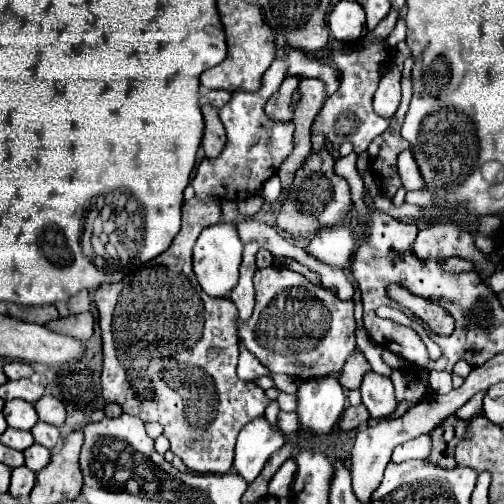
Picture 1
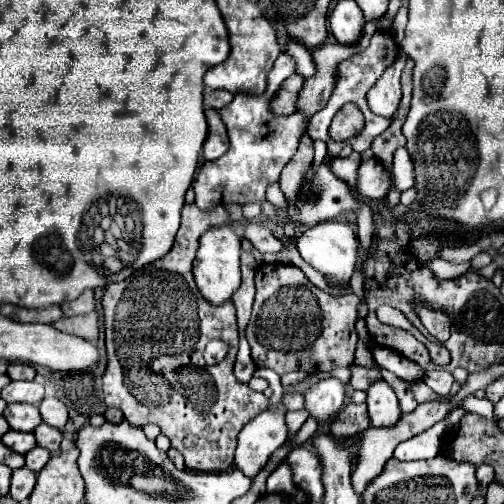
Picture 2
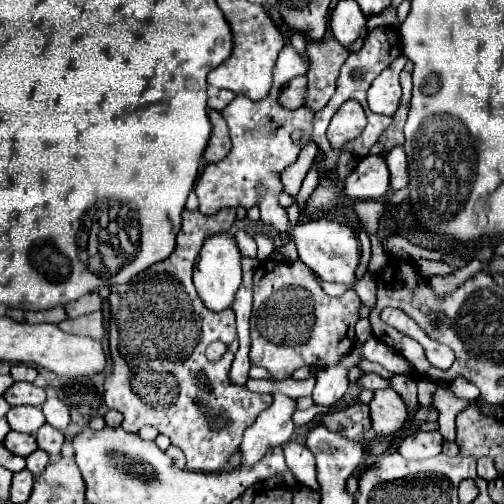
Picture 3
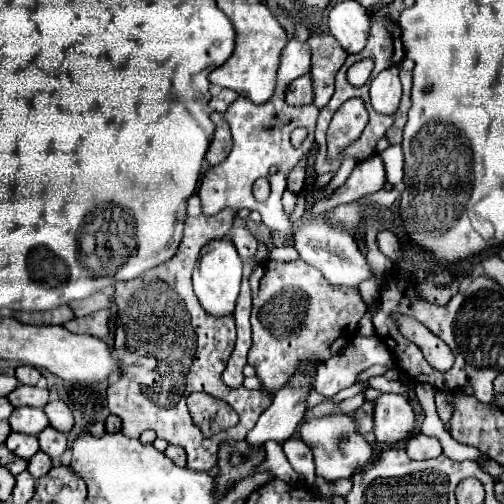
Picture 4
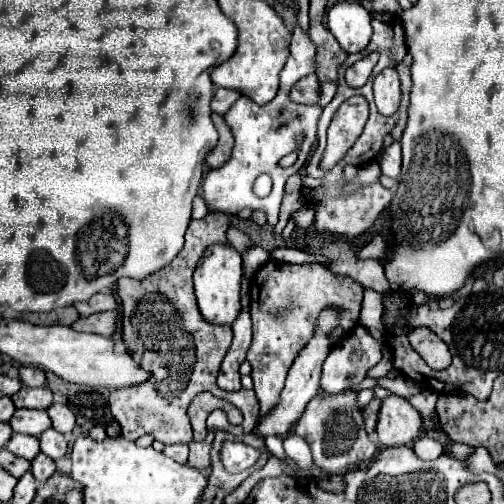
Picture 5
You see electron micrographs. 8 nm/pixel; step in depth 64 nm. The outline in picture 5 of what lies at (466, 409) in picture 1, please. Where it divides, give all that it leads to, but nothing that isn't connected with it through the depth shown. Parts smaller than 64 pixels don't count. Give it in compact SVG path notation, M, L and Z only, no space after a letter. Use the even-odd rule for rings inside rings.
M420 436L420 438L414 442L412 450L414 450L416 456L420 456L422 460L436 460L438 456L444 454L442 444L440 444L438 440L428 438L428 436Z

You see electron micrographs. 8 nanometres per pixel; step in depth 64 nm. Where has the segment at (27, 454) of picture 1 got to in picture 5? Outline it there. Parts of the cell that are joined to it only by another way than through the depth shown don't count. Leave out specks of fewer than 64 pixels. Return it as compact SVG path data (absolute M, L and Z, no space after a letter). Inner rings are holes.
M42 452L32 460L32 468L30 468L30 472L34 474L34 478L36 480L40 480L40 482L44 482L44 480L48 480L50 476L52 476L52 472L56 470L56 464L54 464L54 460L52 458L48 458L48 456L44 456Z

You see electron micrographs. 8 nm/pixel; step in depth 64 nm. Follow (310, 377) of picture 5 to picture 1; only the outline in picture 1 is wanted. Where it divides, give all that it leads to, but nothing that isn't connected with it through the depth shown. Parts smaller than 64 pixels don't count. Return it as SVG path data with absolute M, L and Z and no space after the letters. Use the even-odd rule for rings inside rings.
M266 418L252 420L238 434L234 468L248 484L252 484L262 472L268 458L282 446L284 434L280 428L272 428Z

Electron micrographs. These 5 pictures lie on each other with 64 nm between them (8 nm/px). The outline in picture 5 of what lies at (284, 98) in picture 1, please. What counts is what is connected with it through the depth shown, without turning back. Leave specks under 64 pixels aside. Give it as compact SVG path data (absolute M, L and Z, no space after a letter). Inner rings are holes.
M308 74L292 86L290 98L298 104L318 104L318 78L316 74Z

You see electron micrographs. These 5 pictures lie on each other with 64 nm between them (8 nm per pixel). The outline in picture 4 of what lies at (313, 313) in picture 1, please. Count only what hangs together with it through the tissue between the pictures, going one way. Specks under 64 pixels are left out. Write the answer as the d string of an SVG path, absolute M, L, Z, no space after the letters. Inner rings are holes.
M304 260L260 262L250 276L250 286L252 286L252 348L248 352L248 364L256 368L256 376L262 380L268 392L282 388L290 380L292 372L296 372L296 364L300 364L300 360L316 360L320 364L328 360L328 356L334 356L334 352L340 352L340 348L348 344L350 336L356 336L356 324L366 314L366 304L356 288L328 284L322 272L306 264Z

